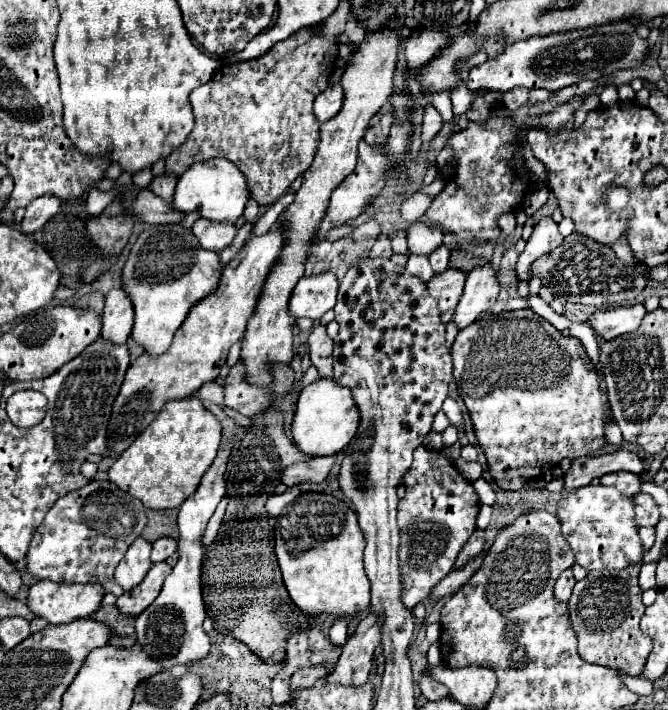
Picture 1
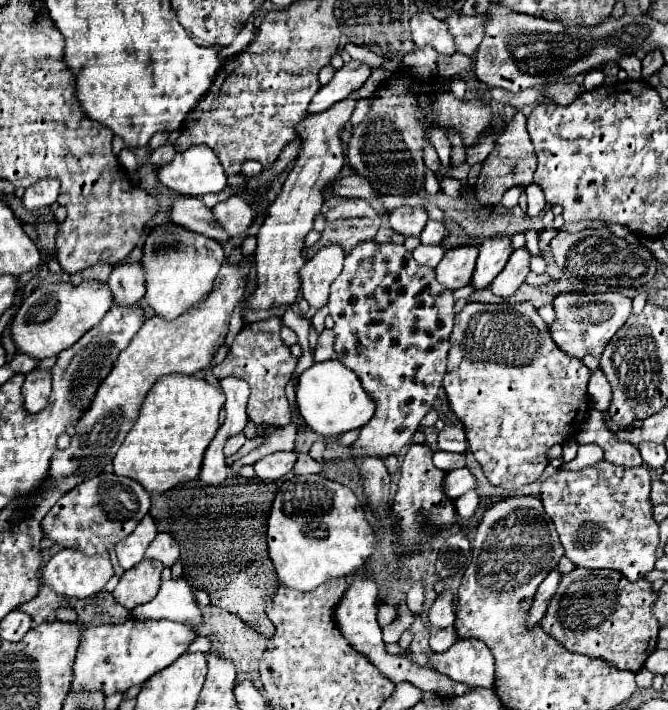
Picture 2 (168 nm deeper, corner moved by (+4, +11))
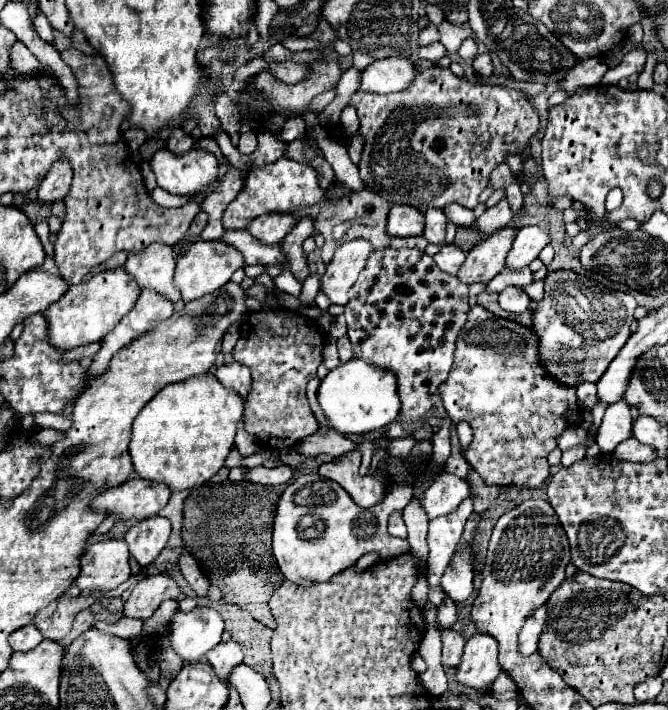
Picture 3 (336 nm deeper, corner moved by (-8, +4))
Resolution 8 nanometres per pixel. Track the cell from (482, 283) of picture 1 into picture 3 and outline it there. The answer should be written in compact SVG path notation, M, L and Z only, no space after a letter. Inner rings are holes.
M540 227L518 229L518 235L506 259L506 267L522 269L530 265L548 243L550 243L550 233L546 229L540 229Z

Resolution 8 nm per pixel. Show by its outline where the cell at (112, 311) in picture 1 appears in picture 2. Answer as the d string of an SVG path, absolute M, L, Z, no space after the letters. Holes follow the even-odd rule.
M118 264L112 268L110 280L108 280L112 298L116 306L134 306L140 302L140 298L144 296L144 274L140 272L140 264Z

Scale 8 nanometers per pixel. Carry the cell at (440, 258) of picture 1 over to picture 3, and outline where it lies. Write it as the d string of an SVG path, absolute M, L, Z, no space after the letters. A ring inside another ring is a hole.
M428 209L424 211L424 237L430 243L442 245L444 243L444 233L446 233L446 217L440 209Z

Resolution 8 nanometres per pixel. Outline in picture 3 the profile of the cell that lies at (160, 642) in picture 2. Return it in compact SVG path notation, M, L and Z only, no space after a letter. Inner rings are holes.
M194 607L188 613L176 613L172 617L172 647L184 661L200 661L212 647L216 647L224 633L224 619L218 611L210 607Z

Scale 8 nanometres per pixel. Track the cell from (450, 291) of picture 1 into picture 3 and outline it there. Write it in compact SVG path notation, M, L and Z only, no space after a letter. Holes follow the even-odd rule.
M504 227L488 235L484 241L480 241L466 255L466 261L458 271L458 279L466 285L492 281L504 269L508 249L512 247L516 233L518 233L516 227Z

